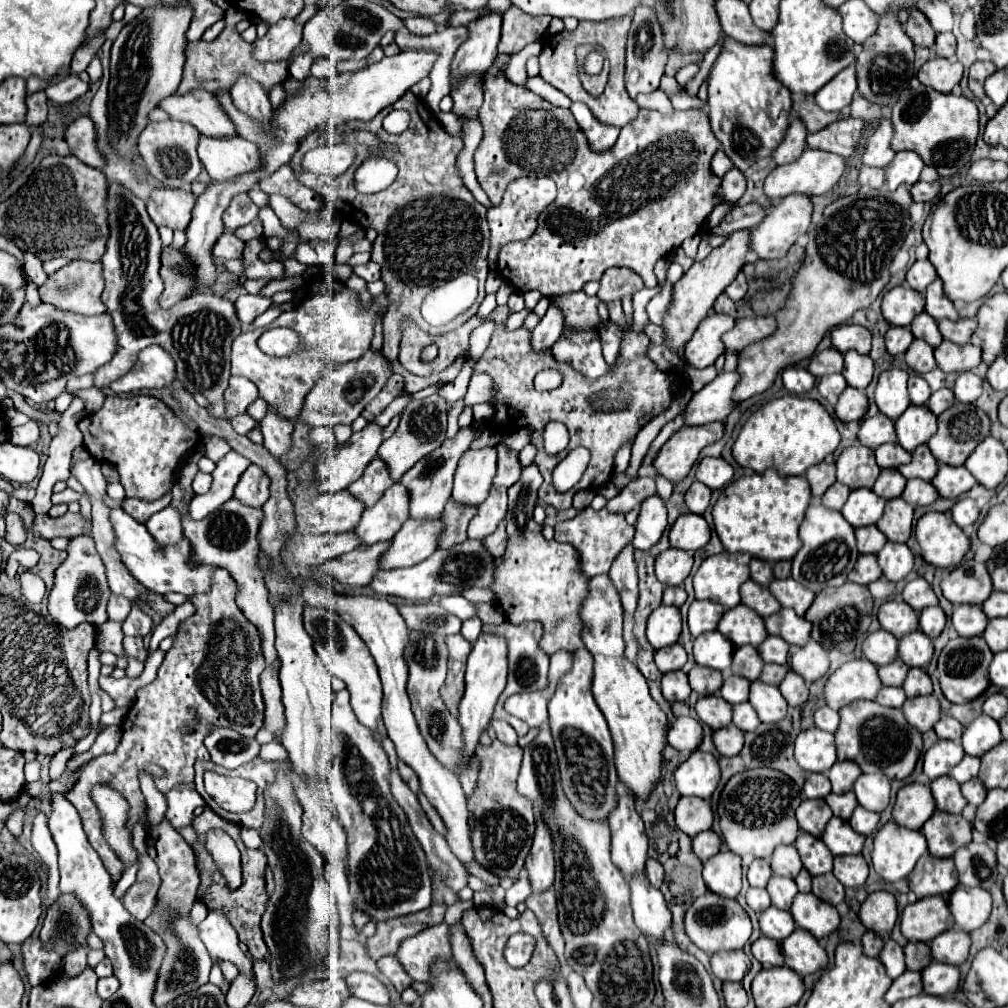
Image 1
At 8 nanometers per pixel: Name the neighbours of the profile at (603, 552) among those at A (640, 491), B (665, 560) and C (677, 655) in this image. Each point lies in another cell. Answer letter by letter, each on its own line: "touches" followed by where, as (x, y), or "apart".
A: touches (613, 512)
B: apart
C: apart

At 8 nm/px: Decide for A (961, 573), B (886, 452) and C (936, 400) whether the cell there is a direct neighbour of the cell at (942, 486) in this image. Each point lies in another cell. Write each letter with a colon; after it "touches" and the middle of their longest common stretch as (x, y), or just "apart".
A: apart
B: apart
C: apart

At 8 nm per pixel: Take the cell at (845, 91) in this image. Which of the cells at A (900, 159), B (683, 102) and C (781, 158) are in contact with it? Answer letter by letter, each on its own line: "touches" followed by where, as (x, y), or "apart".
A: apart
B: apart
C: apart

